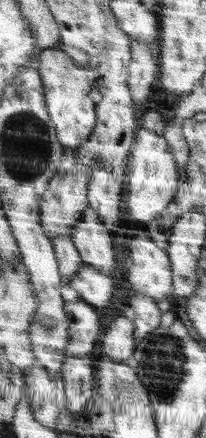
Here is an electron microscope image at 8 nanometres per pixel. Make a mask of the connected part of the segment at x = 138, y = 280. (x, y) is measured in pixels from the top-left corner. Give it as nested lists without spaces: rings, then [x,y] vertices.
[[[151,237],[133,239],[133,267],[129,281],[136,293],[154,297],[158,302],[174,292],[174,265],[168,250],[162,249]]]

